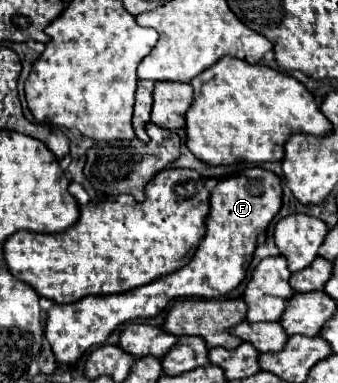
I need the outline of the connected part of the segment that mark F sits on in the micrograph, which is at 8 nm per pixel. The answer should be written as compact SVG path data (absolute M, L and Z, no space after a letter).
M247 168L235 176L223 178L211 192L211 212L207 216L207 232L203 236L203 242L199 244L199 250L191 258L187 266L177 270L175 274L169 274L167 278L159 278L147 286L139 286L135 290L123 292L123 294L113 294L113 296L85 296L79 302L73 304L53 304L47 312L47 326L45 326L45 338L51 344L51 350L61 364L73 364L77 362L89 348L93 346L103 346L109 334L119 326L135 318L153 318L157 316L167 302L175 298L219 298L223 294L229 294L235 290L241 280L245 278L245 270L251 262L251 254L255 252L257 246L257 236L267 230L269 222L275 218L275 214L281 210L281 200L283 200L283 186L281 178L265 168Z

